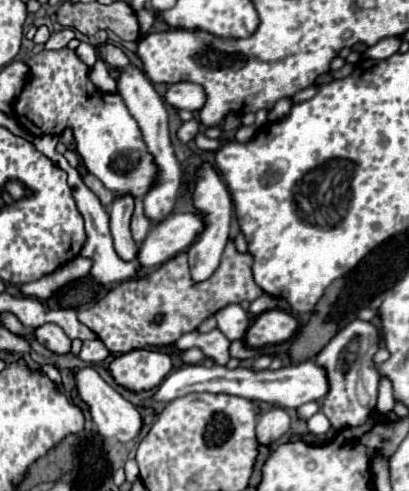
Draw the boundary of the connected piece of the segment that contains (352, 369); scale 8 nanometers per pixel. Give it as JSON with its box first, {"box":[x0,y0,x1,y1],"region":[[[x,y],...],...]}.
{"box":[314,321,380,431],"region":[[[350,321],[340,329],[330,343],[314,357],[314,363],[324,367],[328,375],[328,395],[322,401],[322,413],[330,419],[332,427],[342,431],[348,427],[364,425],[376,413],[380,375],[372,361],[378,349],[378,329],[366,321]]]}

